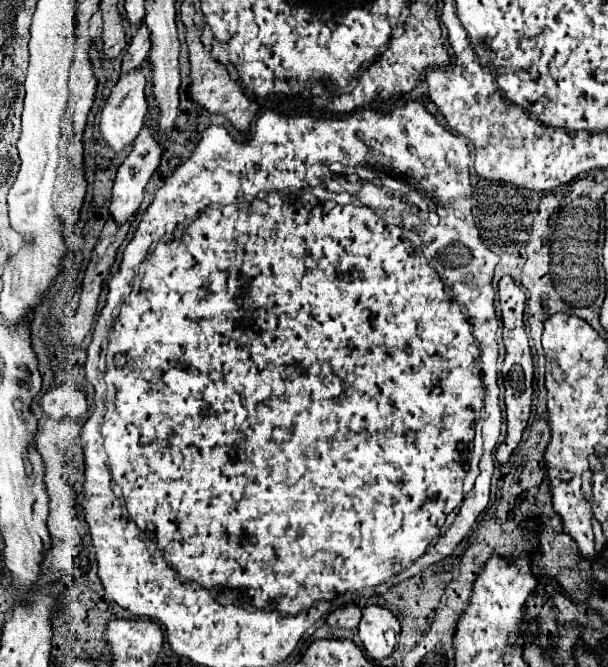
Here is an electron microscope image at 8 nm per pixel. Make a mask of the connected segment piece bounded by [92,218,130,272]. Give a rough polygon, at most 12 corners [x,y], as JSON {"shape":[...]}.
{"shape":[[112,218],[94,246],[100,272],[110,272],[116,250],[124,242],[130,222],[116,226]]}

